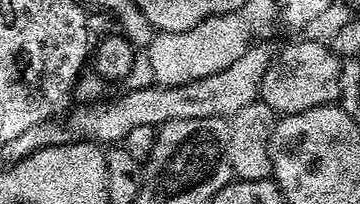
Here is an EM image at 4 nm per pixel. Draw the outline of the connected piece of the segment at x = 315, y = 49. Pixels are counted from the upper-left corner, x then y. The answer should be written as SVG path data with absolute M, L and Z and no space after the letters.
M295 41L277 53L259 88L259 97L276 115L300 113L313 107L334 105L343 93L343 65L330 44Z

